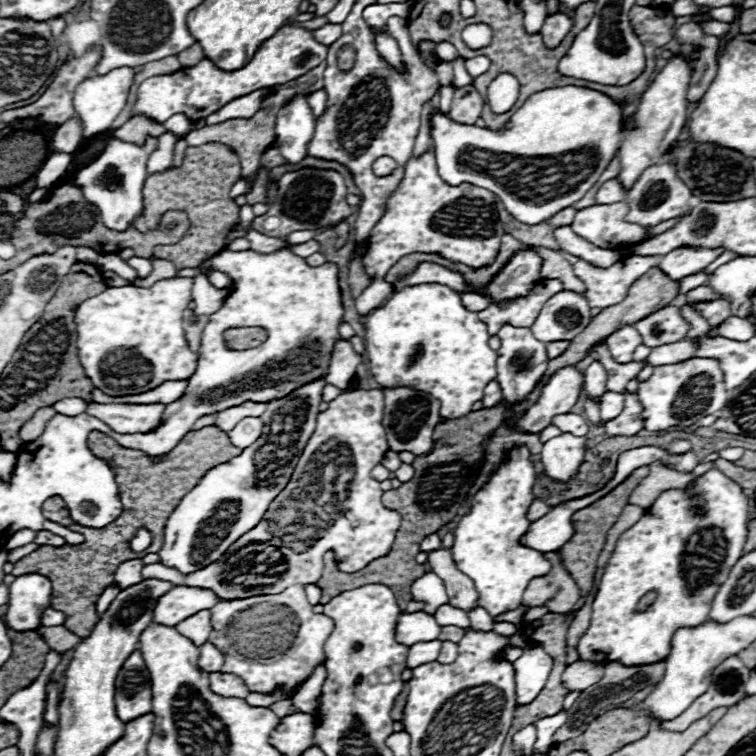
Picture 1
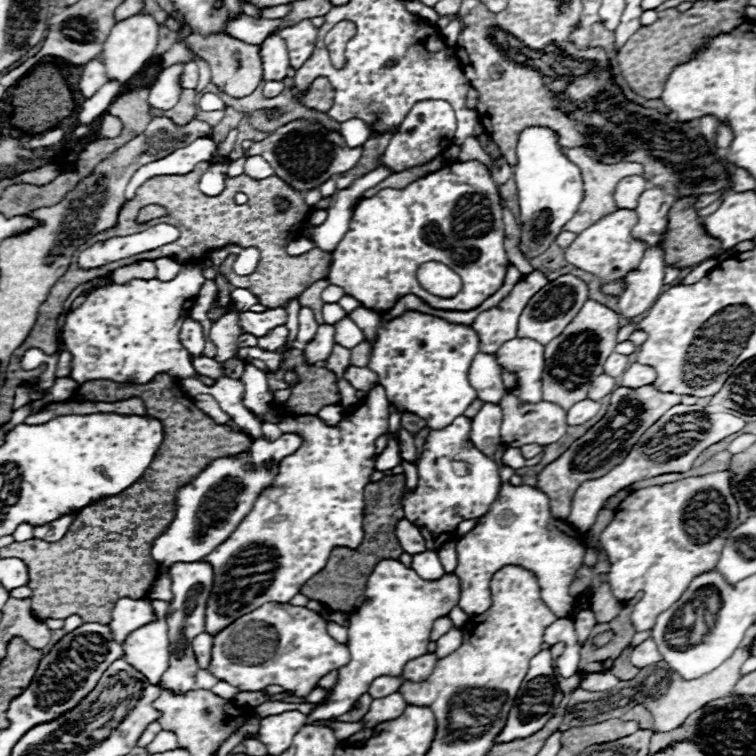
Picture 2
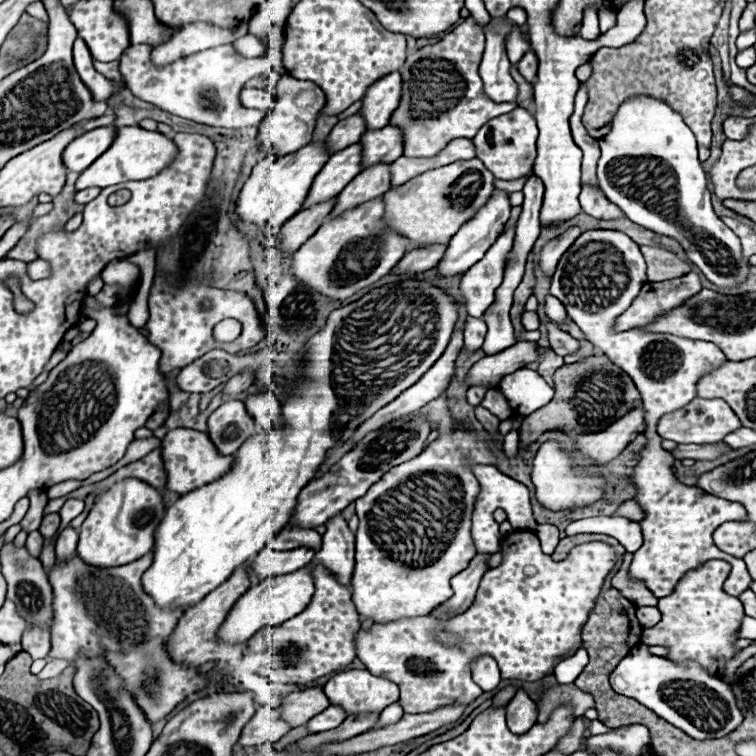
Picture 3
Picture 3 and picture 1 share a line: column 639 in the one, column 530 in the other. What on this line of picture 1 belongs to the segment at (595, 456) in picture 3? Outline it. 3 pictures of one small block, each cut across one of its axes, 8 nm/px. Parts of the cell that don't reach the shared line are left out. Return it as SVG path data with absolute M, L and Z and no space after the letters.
M572 366L552 374L548 384L542 388L538 402L530 406L526 416L518 422L518 430L524 434L540 434L552 424L554 416L568 414L580 396L582 384L584 376Z

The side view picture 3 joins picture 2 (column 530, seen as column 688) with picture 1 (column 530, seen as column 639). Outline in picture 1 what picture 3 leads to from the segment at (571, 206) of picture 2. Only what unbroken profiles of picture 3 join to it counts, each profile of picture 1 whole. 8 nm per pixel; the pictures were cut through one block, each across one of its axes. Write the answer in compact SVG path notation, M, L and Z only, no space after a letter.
M584 86L548 88L532 94L526 104L510 118L502 130L488 130L478 126L466 126L454 122L448 114L430 114L434 158L438 162L438 174L450 186L470 182L494 192L506 206L506 210L524 224L540 224L558 210L578 202L612 162L622 142L622 108L610 96Z

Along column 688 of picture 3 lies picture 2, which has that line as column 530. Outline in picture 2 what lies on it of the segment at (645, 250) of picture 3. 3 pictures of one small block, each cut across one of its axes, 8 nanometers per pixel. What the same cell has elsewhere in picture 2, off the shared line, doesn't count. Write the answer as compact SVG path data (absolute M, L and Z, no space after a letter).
M504 206L504 230L506 230L506 238L504 238L504 246L506 246L506 254L508 258L514 262L514 266L518 266L518 270L522 270L522 274L530 274L532 266L528 260L524 260L524 256L518 250L520 244L520 226L516 222L516 218L512 216L512 212Z

